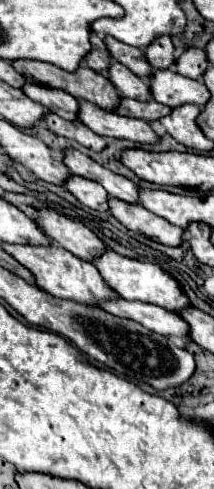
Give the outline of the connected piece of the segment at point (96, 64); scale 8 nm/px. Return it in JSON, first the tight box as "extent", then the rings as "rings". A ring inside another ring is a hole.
{"extent":[85,32,111,72],"rings":[[[95,32],[91,34],[91,44],[93,44],[93,48],[91,48],[91,52],[87,54],[85,62],[87,62],[87,66],[89,66],[91,70],[95,70],[95,72],[105,72],[105,70],[111,66],[111,54],[109,54],[107,46],[103,44],[103,40],[97,38]]]}

